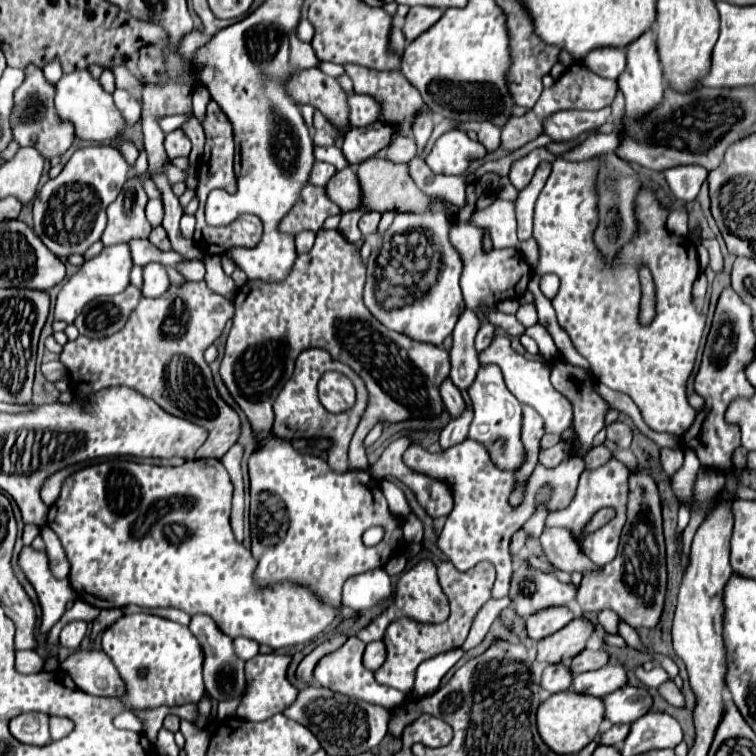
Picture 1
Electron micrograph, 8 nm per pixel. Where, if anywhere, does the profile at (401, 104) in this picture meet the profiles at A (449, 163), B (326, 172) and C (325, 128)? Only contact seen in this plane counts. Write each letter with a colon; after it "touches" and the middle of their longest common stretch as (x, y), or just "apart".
A: apart
B: apart
C: apart

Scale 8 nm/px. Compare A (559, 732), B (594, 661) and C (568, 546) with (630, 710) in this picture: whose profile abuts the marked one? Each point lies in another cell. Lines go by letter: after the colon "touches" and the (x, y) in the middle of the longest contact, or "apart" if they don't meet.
A: touches (603, 708)
B: apart
C: apart

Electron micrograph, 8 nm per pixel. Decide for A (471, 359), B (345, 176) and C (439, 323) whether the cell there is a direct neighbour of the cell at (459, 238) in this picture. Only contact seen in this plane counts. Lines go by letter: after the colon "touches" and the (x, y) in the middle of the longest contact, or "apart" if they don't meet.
A: touches (474, 312)
B: apart
C: touches (461, 264)

